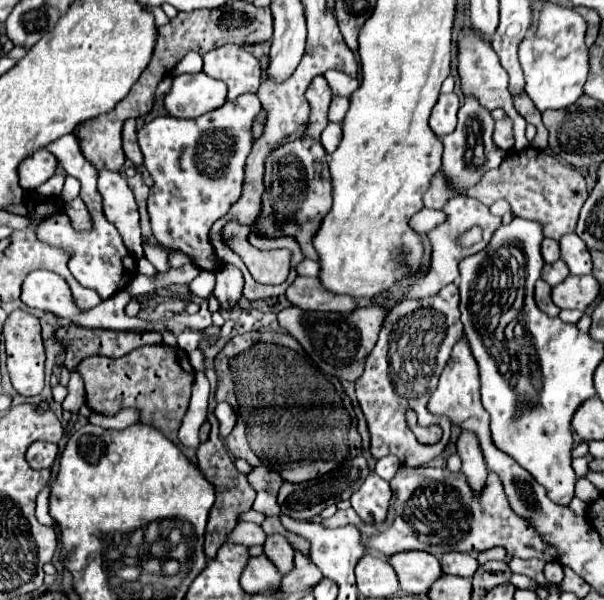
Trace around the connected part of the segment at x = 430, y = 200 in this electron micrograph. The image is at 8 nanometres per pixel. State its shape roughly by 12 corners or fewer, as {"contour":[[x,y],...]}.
{"contour":[[443,171],[433,175],[423,195],[427,209],[443,209],[455,191]]}

